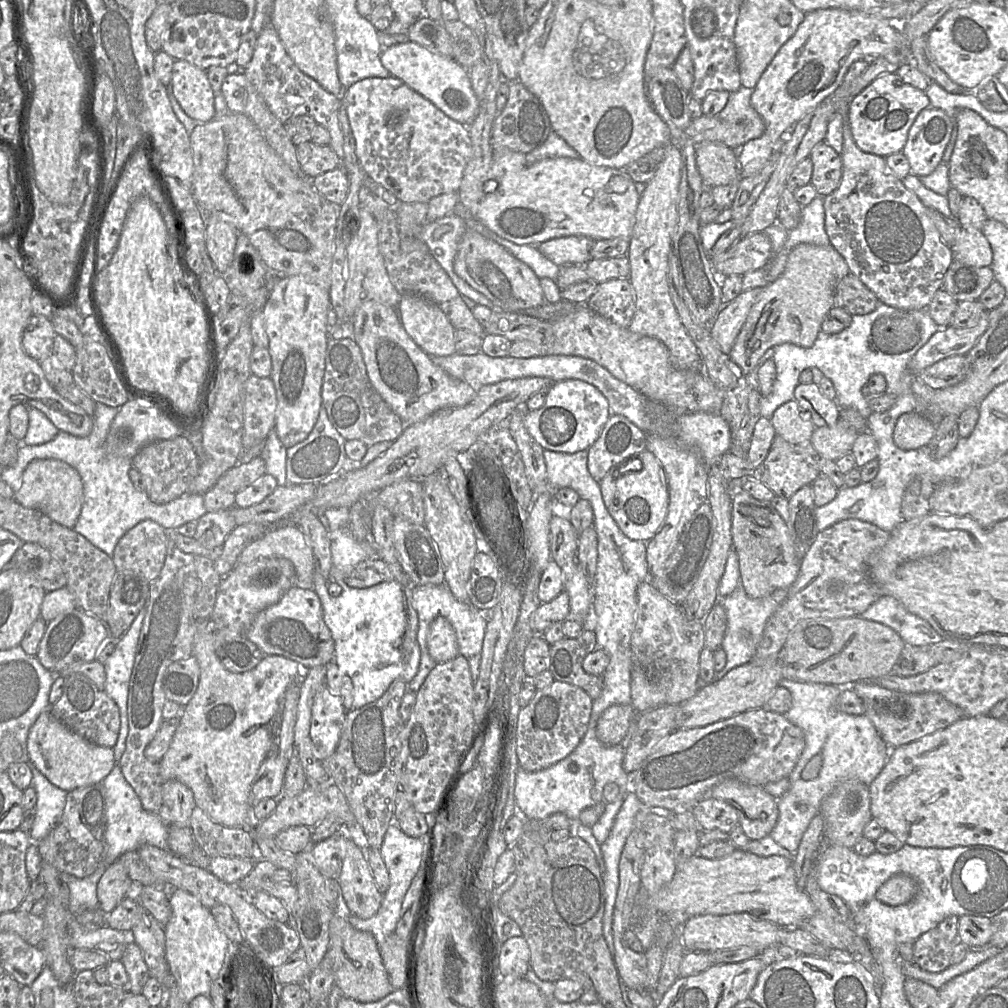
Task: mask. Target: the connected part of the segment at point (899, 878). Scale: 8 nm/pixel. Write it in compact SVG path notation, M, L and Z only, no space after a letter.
M899 873L878 888L876 898L889 906L899 906L913 900L917 891L917 882L911 876Z

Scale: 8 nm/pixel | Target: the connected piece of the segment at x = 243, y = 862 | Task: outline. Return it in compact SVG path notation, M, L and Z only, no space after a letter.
M210 857L208 870L221 881L238 885L254 868L256 859L246 857Z

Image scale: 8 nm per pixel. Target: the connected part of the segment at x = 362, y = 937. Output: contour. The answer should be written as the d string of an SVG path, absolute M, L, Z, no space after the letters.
M334 914L329 923L328 953L333 961L334 983L344 997L361 1003L378 1001L393 991L374 936L355 929L347 920Z

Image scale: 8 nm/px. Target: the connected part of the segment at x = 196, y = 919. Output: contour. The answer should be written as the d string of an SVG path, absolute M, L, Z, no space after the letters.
M181 888L170 889L169 902L172 913L168 923L164 926L166 960L185 1002L189 1003L198 995L209 996L212 982L220 975L223 977L226 974L232 944L217 925L210 909L205 907L194 895Z

